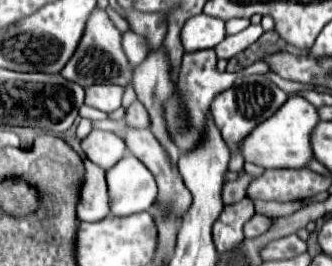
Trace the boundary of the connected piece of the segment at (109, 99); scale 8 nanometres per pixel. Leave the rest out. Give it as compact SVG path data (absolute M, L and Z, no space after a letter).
M95 84L85 90L85 104L99 108L107 114L121 106L121 98L123 98L123 86L115 84Z

